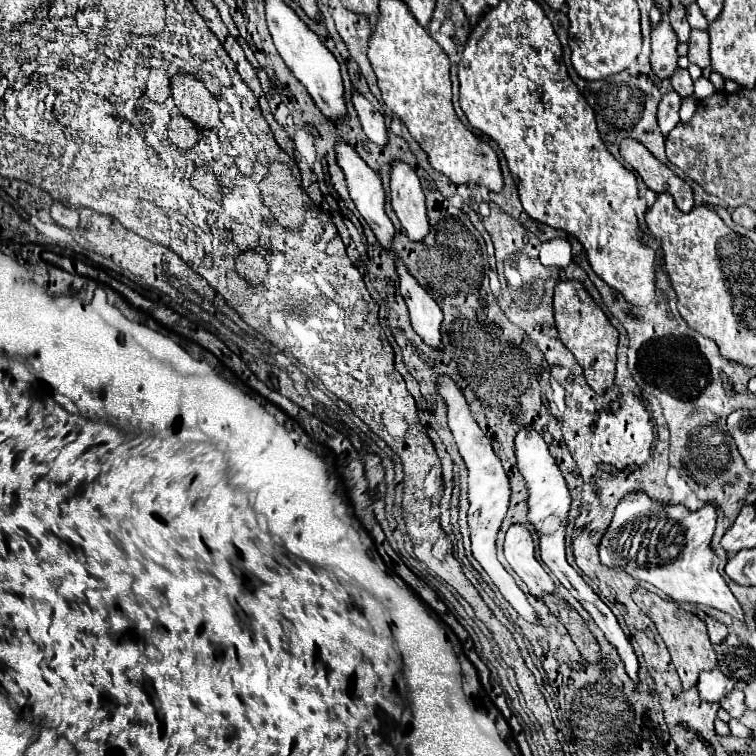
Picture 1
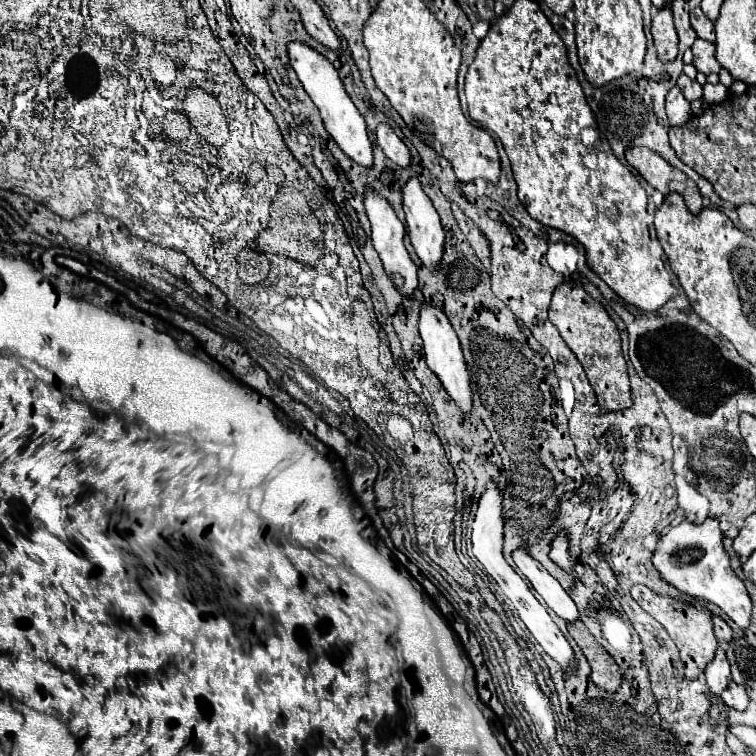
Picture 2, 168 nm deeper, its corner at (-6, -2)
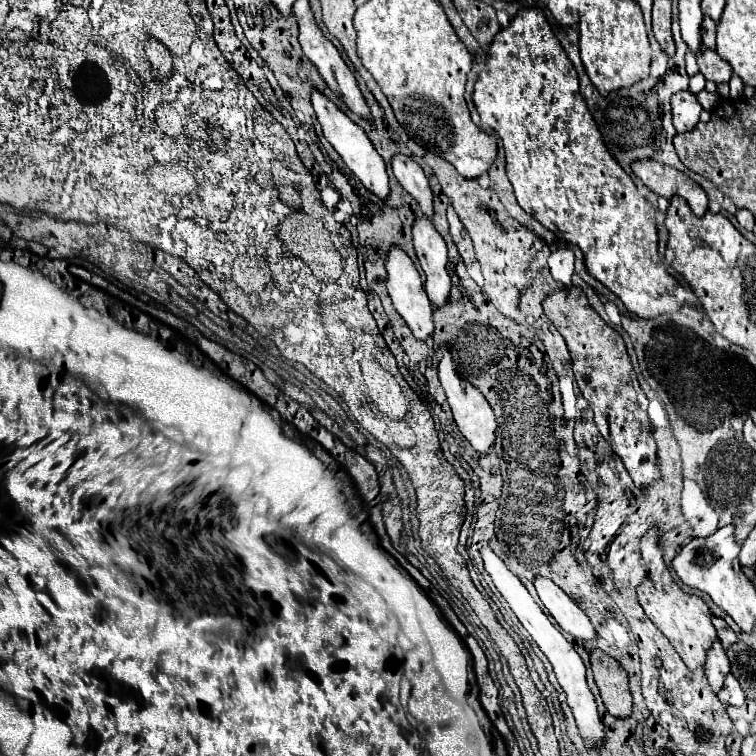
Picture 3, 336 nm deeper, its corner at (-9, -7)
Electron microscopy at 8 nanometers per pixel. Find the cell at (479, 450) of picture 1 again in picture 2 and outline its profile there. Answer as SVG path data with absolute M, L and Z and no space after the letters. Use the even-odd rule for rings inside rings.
M488 480L486 488L484 488L484 492L480 496L478 510L476 510L474 524L472 524L472 552L480 560L484 570L496 580L496 584L502 588L502 592L510 598L510 602L518 610L520 620L526 624L526 628L532 632L532 636L538 640L538 644L544 648L544 652L550 654L556 662L560 662L562 668L572 672L574 670L574 652L572 652L568 640L564 638L560 628L554 624L554 620L550 618L546 608L534 598L534 594L530 592L528 584L514 572L514 568L502 556L502 536L504 536L504 516L502 516L502 510L504 510L502 508L502 500L504 498L502 498L502 494L504 494L502 488L494 480Z

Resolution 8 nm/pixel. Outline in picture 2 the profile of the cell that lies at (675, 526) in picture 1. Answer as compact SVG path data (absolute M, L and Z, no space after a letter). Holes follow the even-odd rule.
M706 518L700 526L694 522L680 522L676 526L670 526L666 534L662 534L656 542L656 548L652 552L652 566L660 574L664 582L678 588L680 592L702 598L706 602L716 604L726 612L740 628L748 628L750 624L750 612L752 602L746 592L744 582L734 574L728 562L728 554L722 546L722 532L720 522L716 518Z

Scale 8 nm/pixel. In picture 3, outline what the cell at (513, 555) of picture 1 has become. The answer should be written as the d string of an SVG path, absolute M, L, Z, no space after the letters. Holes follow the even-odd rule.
M535 577L535 589L537 589L537 595L541 597L543 605L551 613L551 617L557 621L557 625L563 631L571 633L577 641L583 641L583 643L591 641L597 635L591 621L589 621L589 617L551 579Z

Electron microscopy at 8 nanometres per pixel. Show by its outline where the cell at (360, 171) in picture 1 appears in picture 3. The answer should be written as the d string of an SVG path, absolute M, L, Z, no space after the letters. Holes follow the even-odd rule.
M391 247L389 249L389 255L387 255L387 273L389 273L389 277L387 277L387 291L389 291L389 297L393 301L395 311L403 317L403 321L407 323L407 327L411 329L415 339L429 341L433 331L435 331L435 325L433 325L433 307L431 307L431 303L427 299L427 293L423 289L421 275L417 273L413 261L399 247Z

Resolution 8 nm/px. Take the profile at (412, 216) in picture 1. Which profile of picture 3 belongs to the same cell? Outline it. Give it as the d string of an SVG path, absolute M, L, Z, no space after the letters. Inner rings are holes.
M419 217L413 225L413 243L419 265L425 273L425 291L435 309L443 307L449 299L451 277L447 273L447 245L435 231L431 219Z

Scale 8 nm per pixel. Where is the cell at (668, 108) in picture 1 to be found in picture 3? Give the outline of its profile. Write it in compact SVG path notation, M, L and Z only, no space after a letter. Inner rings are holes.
M691 91L675 93L671 97L671 107L673 107L673 125L675 125L677 133L691 131L699 123L701 105Z

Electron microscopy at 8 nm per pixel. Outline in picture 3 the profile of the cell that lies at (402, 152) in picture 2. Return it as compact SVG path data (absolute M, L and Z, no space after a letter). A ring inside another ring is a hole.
M395 155L393 159L393 173L399 181L399 185L411 193L411 197L415 197L421 213L425 217L433 217L433 193L429 187L429 181L423 173L423 169L405 155Z

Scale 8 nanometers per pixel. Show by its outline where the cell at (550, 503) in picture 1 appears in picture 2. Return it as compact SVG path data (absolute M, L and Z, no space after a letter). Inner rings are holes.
M558 530L558 534L552 538L552 542L550 542L550 560L556 564L556 566L560 566L564 572L568 572L570 576L574 576L576 578L576 564L574 564L574 560L572 560L572 556L570 556L570 546L568 546L568 534L566 534L566 530Z

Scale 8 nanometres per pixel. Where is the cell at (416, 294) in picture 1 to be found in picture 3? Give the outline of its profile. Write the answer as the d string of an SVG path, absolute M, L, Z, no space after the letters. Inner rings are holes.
M447 347L441 349L443 351L443 359L439 363L439 379L441 379L441 385L447 393L447 401L451 405L451 411L453 411L453 419L461 431L461 435L473 445L473 449L481 455L487 455L489 449L493 447L495 443L495 431L497 431L497 421L495 421L495 413L493 409L489 407L487 399L471 385L467 383L459 373L457 373L457 365L453 363L451 355L447 353Z

